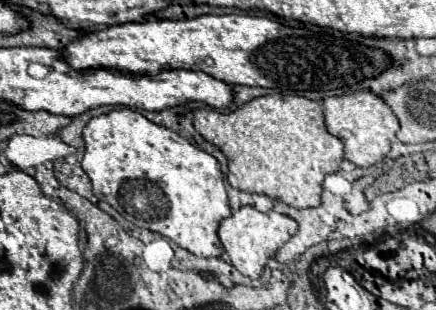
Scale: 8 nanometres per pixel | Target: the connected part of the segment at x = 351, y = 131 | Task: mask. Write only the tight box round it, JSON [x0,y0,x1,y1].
[322,91,400,169]

